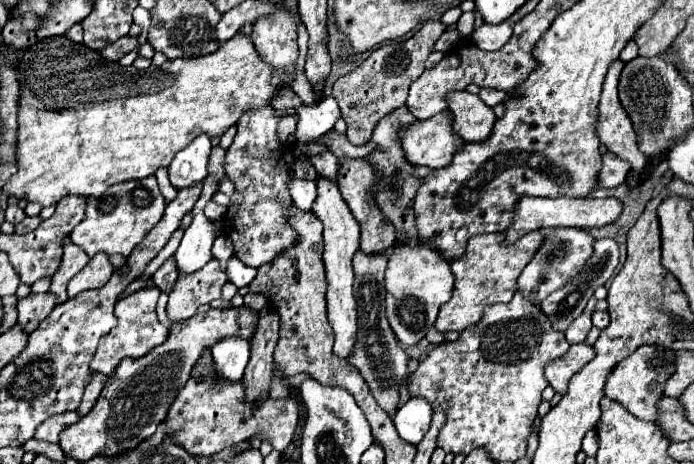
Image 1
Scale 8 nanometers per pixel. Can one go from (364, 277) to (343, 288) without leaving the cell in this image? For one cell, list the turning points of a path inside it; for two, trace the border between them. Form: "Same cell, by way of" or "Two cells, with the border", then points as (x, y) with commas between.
Two cells, with the border (347, 359), (353, 351), (358, 328), (352, 261), (357, 250), (360, 249)

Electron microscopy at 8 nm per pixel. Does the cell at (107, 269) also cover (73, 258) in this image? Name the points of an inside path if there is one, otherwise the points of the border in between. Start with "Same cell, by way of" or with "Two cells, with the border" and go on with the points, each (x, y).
Two cells, with the border (68, 299), (67, 286), (69, 285), (69, 280), (83, 270), (90, 259)

